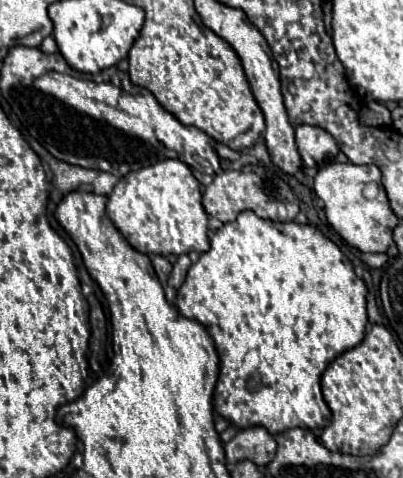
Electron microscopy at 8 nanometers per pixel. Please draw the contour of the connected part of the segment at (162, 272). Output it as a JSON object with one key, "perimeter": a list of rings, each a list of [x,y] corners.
{"perimeter":[[[154,256],[152,258],[152,264],[154,264],[154,270],[156,270],[156,276],[166,282],[168,280],[168,274],[172,272],[172,264],[164,258],[164,256]]]}

